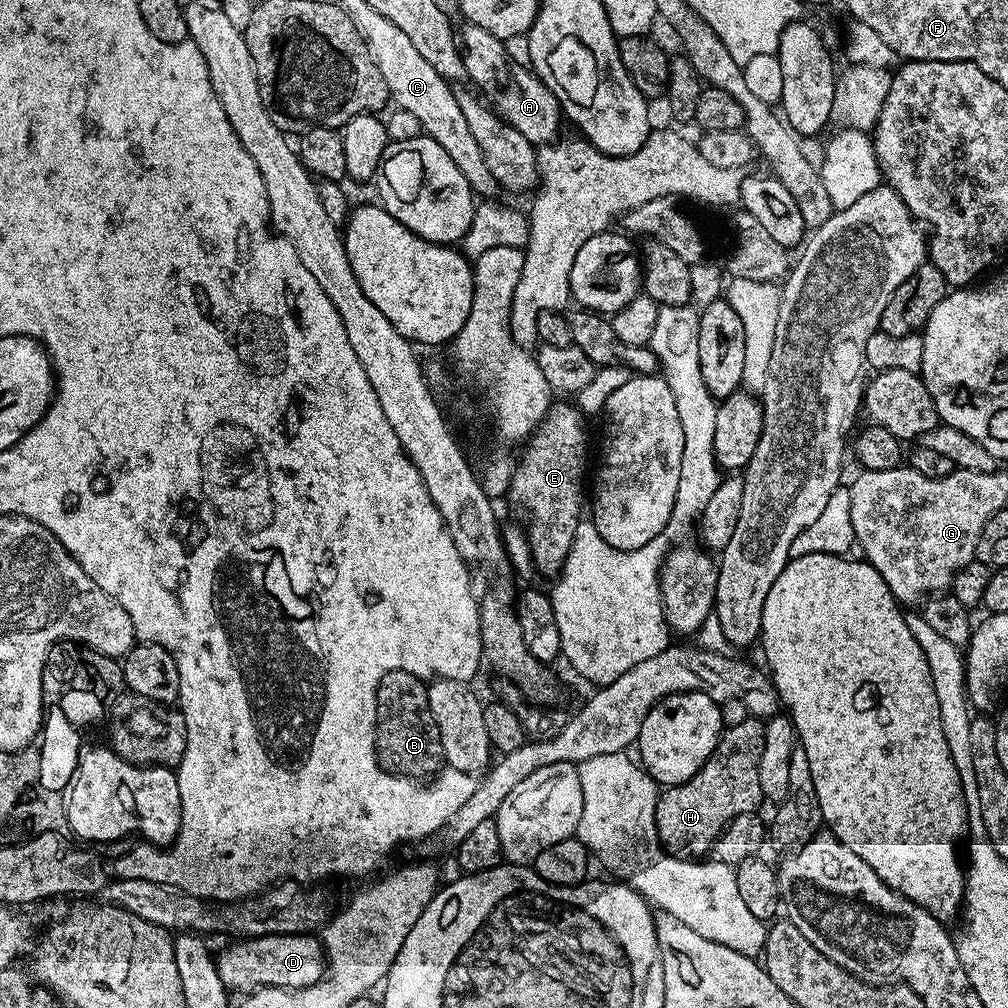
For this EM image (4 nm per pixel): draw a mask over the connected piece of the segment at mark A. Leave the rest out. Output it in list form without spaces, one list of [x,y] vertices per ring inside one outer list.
[[[465,23],[463,27],[462,44],[466,49],[463,53],[464,71],[467,79],[472,79],[480,87],[479,95],[491,105],[496,115],[514,126],[514,130],[518,130],[518,134],[526,137],[531,144],[541,146],[555,141],[562,121],[562,109],[552,91],[536,77],[535,72],[509,58],[504,41],[482,30],[482,26]]]

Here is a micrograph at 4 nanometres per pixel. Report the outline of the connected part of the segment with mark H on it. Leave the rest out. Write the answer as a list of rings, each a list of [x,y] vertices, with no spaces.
[[[750,718],[746,722],[738,722],[738,726],[727,726],[721,731],[720,740],[714,746],[710,758],[690,778],[681,784],[665,787],[656,798],[656,829],[660,845],[672,856],[683,860],[704,858],[715,849],[716,839],[724,827],[738,814],[756,812],[762,804],[762,786],[758,786],[758,758],[762,758],[762,742],[764,741],[765,721]]]

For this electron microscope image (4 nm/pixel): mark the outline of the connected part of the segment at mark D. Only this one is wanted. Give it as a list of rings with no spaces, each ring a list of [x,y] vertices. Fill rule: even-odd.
[[[273,934],[271,936],[258,936],[255,938],[244,938],[239,942],[241,944],[232,944],[224,953],[219,953],[216,956],[216,966],[218,968],[218,974],[222,978],[222,982],[230,990],[236,990],[236,988],[248,988],[244,990],[252,990],[257,986],[263,986],[265,988],[305,988],[306,986],[314,986],[324,977],[326,971],[326,953],[322,947],[321,941],[319,939],[315,940],[315,935],[312,934],[297,934],[295,936],[281,936],[279,934]]]

